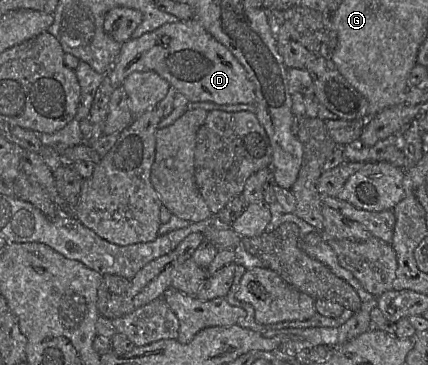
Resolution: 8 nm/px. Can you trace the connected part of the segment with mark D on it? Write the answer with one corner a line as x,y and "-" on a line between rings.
196,19
164,24
123,43
109,71
113,87
119,87
126,77
137,71
156,72
178,93
186,96
190,103
254,104
256,99
254,85
244,67

